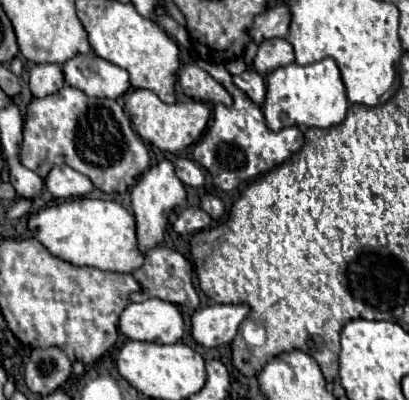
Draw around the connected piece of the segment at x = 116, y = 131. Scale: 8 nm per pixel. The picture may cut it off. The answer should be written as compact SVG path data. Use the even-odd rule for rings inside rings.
M71 85L29 103L23 127L21 163L41 177L45 177L53 165L69 165L87 175L99 191L109 195L129 191L151 165L145 143L133 131L119 103L89 97Z

